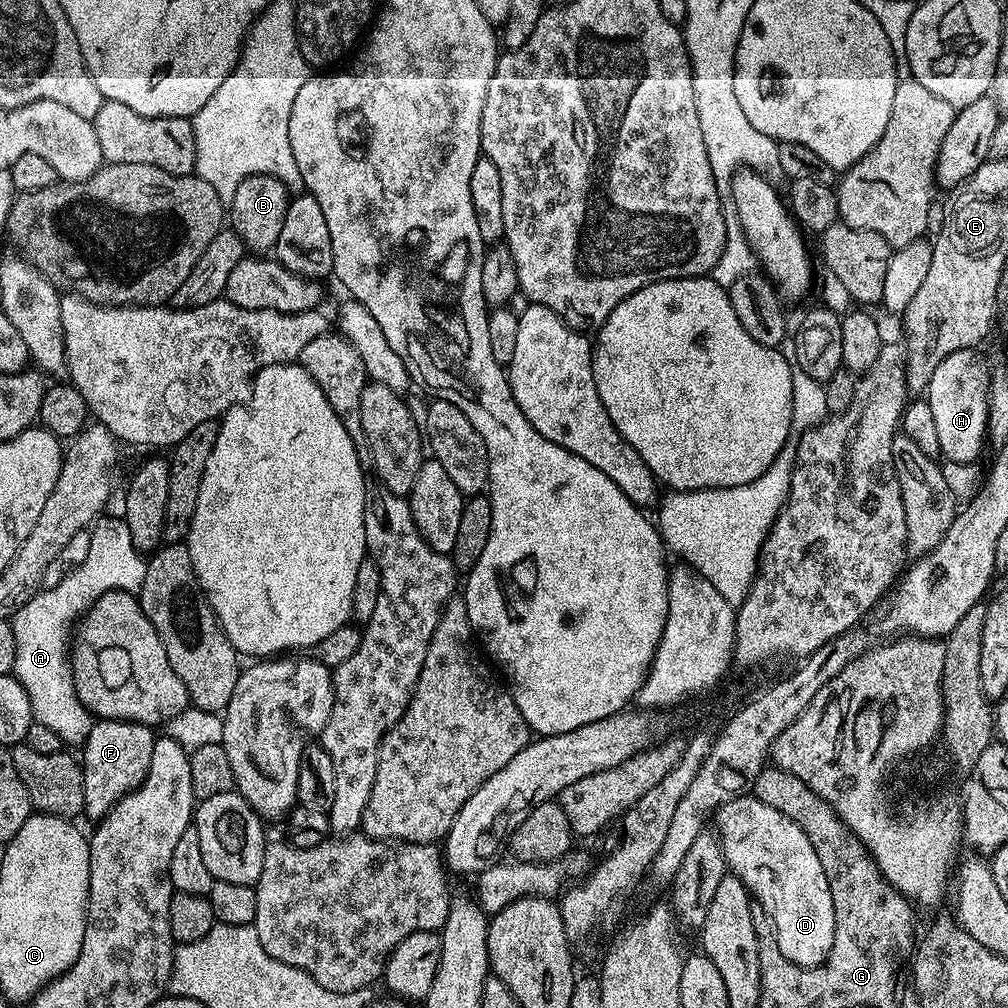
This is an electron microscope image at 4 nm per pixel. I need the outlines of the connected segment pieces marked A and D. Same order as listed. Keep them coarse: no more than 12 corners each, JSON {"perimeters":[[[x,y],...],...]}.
{"perimeters":[[[122,518],[91,525],[84,561],[10,623],[35,723],[83,746],[70,629],[107,592],[139,593],[146,560]],[[754,794],[714,813],[731,875],[778,950],[818,968],[834,946],[820,855]]]}

